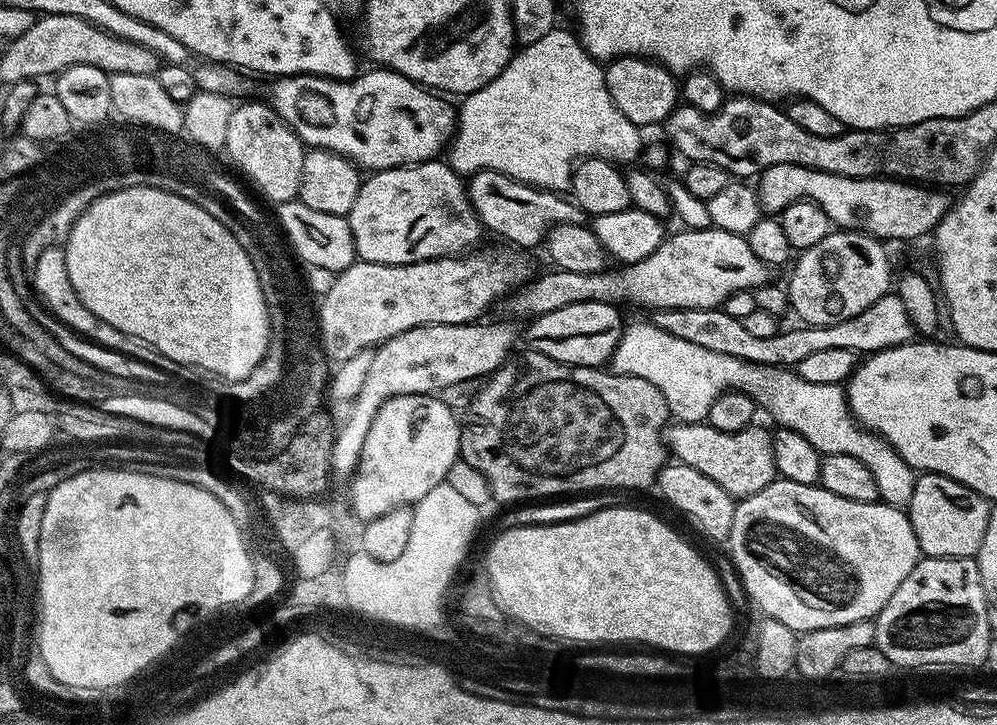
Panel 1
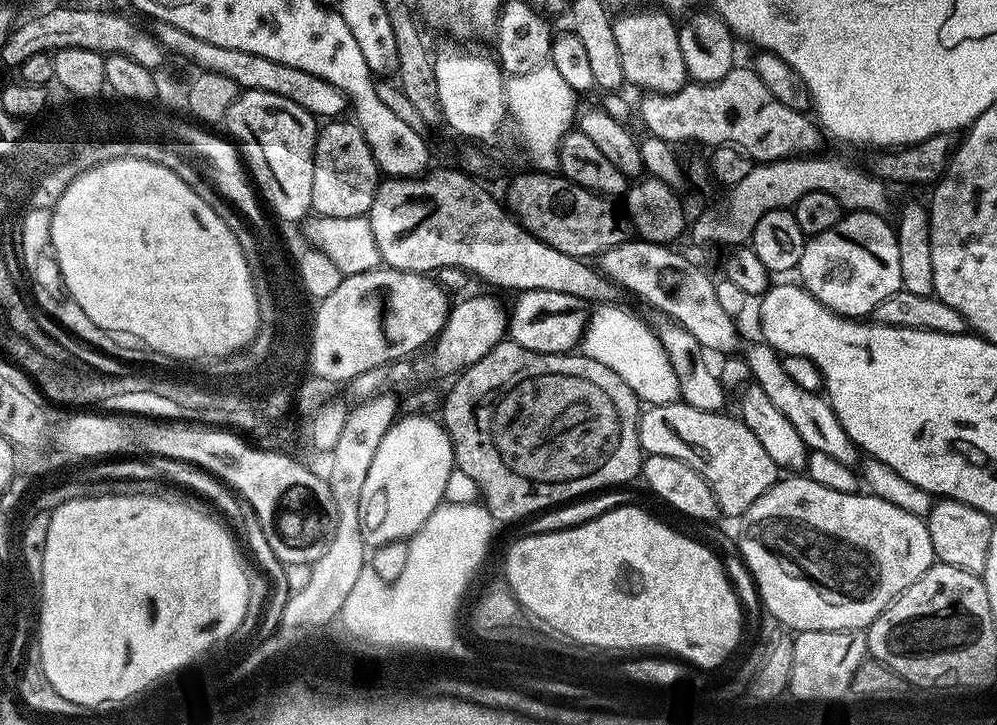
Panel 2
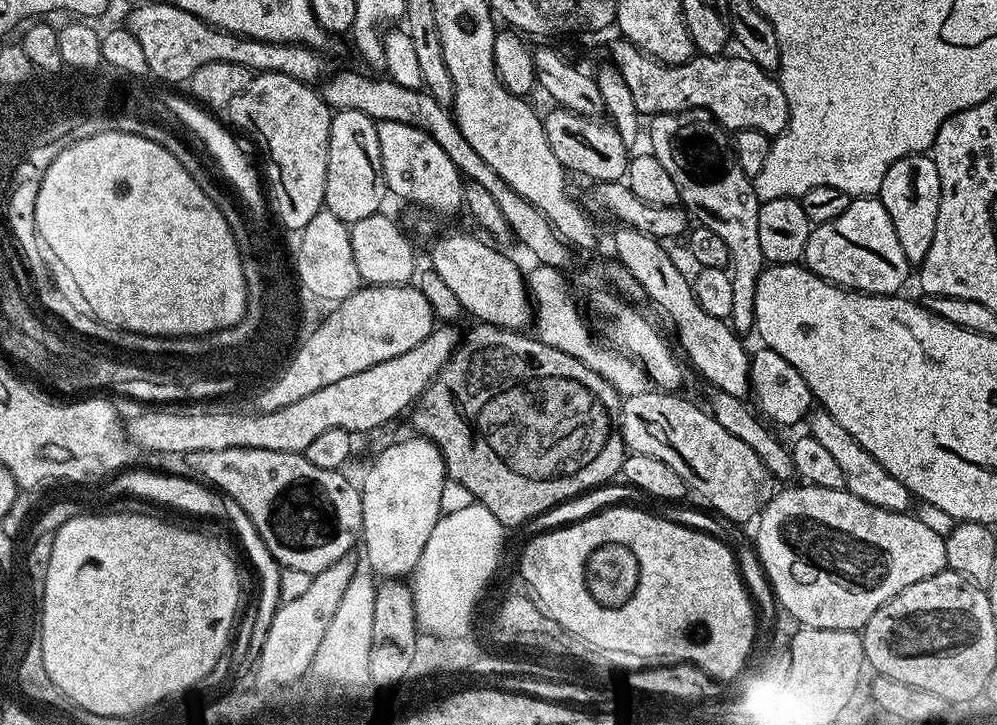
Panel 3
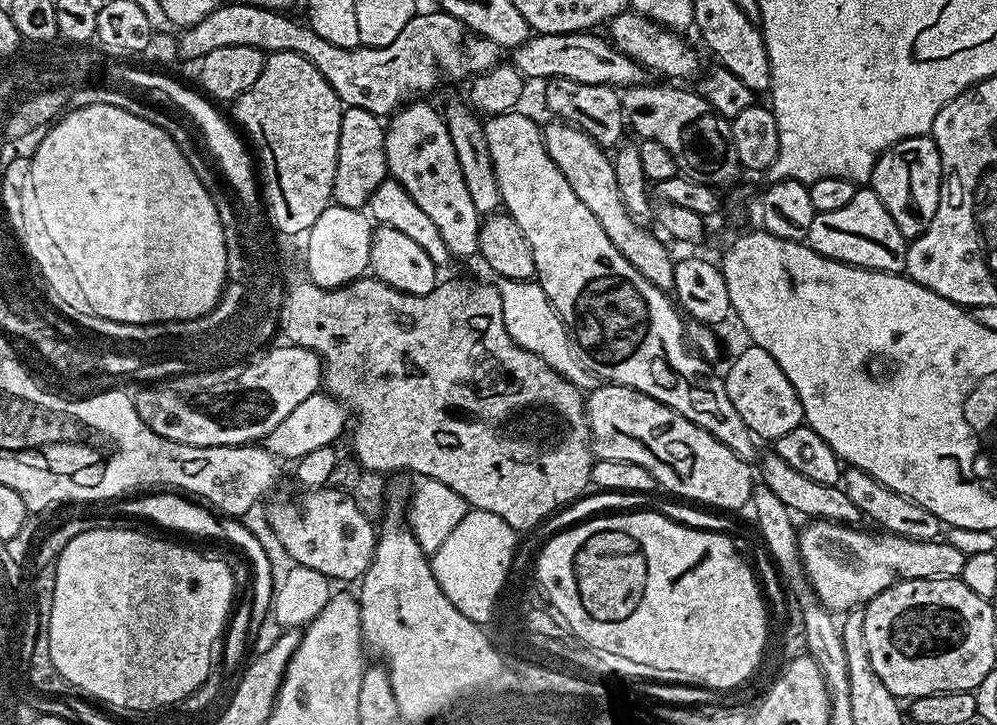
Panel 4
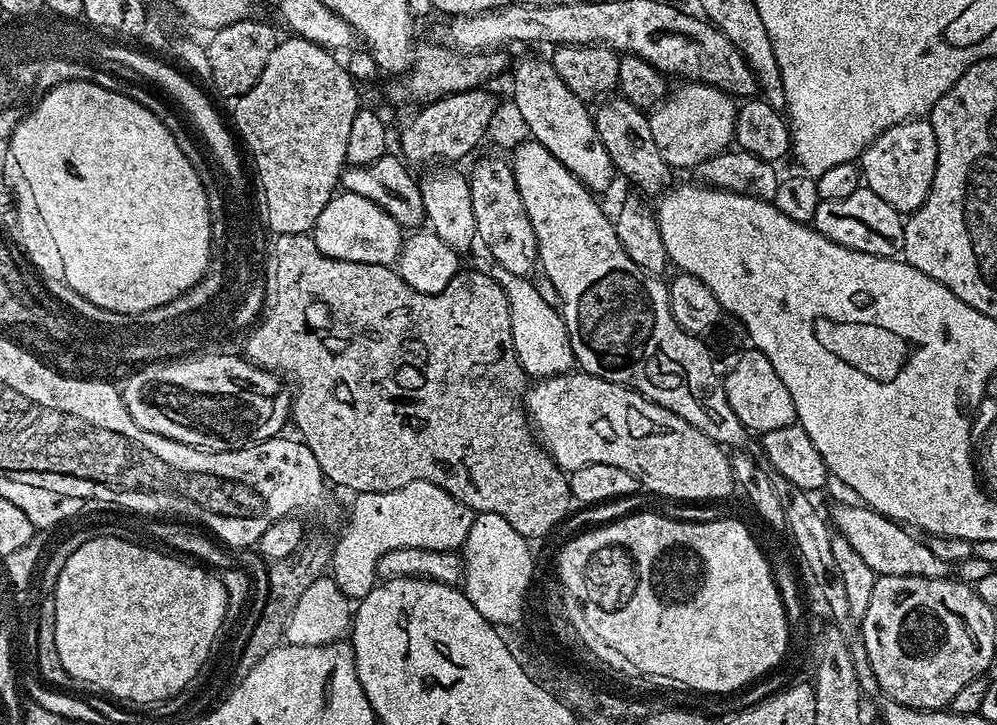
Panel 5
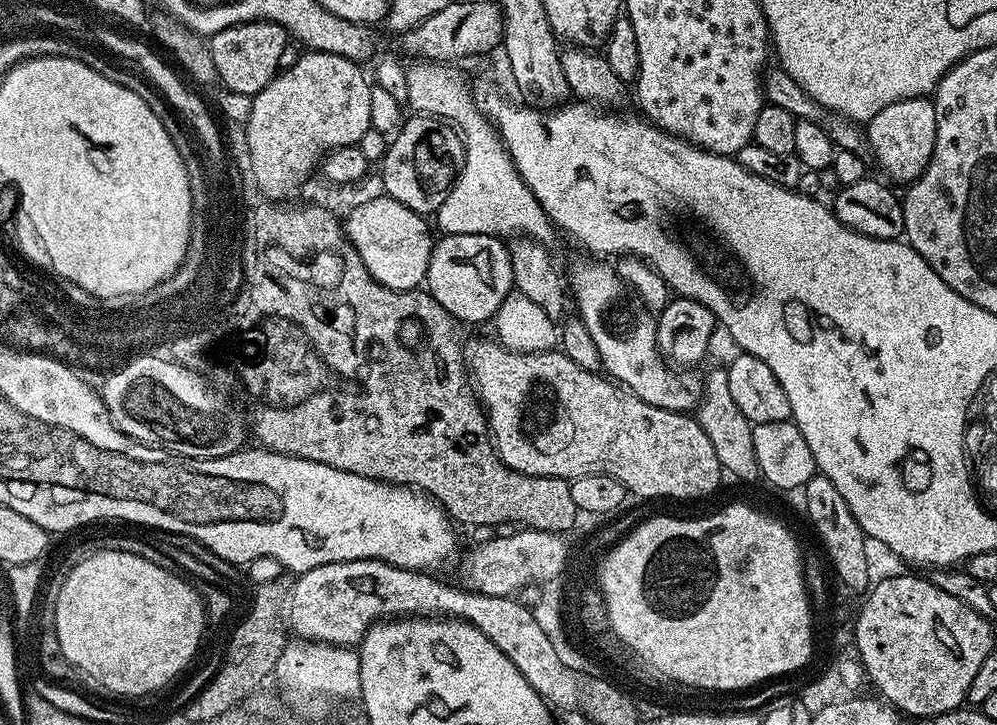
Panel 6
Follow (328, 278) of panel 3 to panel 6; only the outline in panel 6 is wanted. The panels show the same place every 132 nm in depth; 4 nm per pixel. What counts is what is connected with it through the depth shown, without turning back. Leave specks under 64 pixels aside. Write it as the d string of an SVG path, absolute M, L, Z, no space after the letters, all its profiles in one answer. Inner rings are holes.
M379 194L369 200L354 207L347 220L344 220L345 235L352 241L358 254L363 259L363 264L377 282L388 289L396 289L399 292L415 291L421 287L427 279L430 254L434 236L425 222L427 220L421 213L410 210L396 199L392 199L386 194Z

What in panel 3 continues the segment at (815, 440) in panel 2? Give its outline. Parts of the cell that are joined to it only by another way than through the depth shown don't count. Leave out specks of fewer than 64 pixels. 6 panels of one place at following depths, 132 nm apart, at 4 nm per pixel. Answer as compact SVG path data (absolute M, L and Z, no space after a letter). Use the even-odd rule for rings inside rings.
M813 410L806 417L807 424L807 435L818 438L822 447L838 461L847 491L862 498L862 502L870 502L870 506L878 506L882 510L908 512L913 507L914 497L906 490L906 486L902 486L902 482L898 482L898 478L894 478L894 474L890 474L890 470L886 470L886 466L882 466L882 462L878 462L878 458L874 458L870 450L863 448L844 427L838 426L838 422L830 413Z

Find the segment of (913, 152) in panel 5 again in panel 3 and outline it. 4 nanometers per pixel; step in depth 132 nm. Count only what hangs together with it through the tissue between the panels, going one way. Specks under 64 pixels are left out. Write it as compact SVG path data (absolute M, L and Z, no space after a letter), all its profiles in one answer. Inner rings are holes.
M928 154L898 158L898 162L886 170L878 198L882 206L886 206L890 222L894 222L894 234L898 234L902 254L906 254L909 265L919 266L926 254L930 254L930 242L934 242L934 226L938 226L940 179L935 160Z

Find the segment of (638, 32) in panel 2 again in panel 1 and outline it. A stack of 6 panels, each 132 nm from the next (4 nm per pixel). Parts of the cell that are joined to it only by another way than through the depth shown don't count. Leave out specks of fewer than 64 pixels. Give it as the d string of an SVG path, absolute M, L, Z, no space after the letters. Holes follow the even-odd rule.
M619 56L604 68L606 88L614 104L634 126L647 130L651 124L663 125L678 107L678 80L667 68L643 56Z

